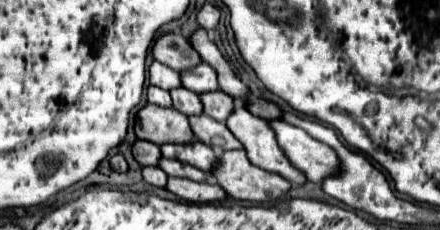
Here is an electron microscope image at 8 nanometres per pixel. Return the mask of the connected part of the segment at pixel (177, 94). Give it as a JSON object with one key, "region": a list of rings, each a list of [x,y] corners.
{"region":[[[180,86],[180,88],[170,90],[170,96],[172,96],[172,102],[174,102],[174,108],[178,108],[182,114],[186,114],[186,116],[202,114],[202,102],[200,102],[198,94]]]}

